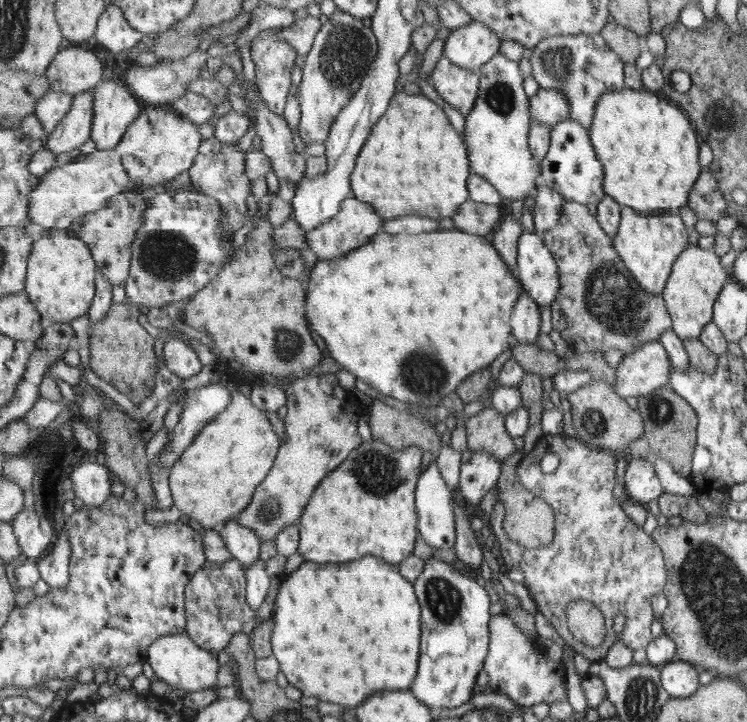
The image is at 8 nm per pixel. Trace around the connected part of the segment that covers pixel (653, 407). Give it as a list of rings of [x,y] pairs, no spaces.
[[[667,384],[647,396],[638,397],[637,409],[645,420],[646,429],[642,438],[629,447],[631,456],[638,458],[661,456],[667,459],[681,476],[687,477],[689,472],[693,472],[691,452],[693,446],[696,446],[695,424],[698,424],[695,411],[687,399],[674,392],[673,387]]]

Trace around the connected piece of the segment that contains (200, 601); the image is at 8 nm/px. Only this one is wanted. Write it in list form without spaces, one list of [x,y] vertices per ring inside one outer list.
[[[237,559],[225,563],[209,560],[195,573],[186,590],[186,632],[199,647],[207,651],[221,651],[229,647],[233,636],[255,630],[255,611],[247,600],[246,567]]]

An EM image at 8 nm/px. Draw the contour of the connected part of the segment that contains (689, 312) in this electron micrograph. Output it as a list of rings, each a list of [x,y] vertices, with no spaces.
[[[687,247],[674,264],[673,272],[661,296],[670,312],[673,329],[681,340],[698,338],[703,326],[710,324],[715,298],[718,298],[717,294],[722,292],[725,278],[727,278],[725,270],[721,268],[717,256],[711,252],[711,249],[701,250],[699,247]]]

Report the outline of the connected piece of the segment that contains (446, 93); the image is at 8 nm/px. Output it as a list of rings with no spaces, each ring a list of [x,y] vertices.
[[[443,53],[430,79],[439,96],[463,117],[475,108],[481,82],[478,71],[457,66]]]

